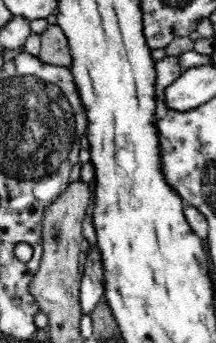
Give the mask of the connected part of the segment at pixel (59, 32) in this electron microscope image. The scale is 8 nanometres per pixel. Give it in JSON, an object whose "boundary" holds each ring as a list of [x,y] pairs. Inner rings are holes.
{"boundary":[[[50,25],[41,37],[41,52],[38,55],[43,63],[52,66],[71,67],[70,47],[63,30],[58,25]]]}

